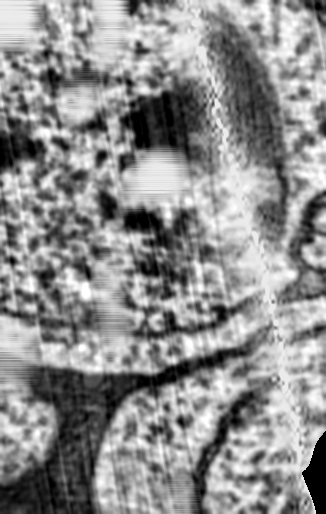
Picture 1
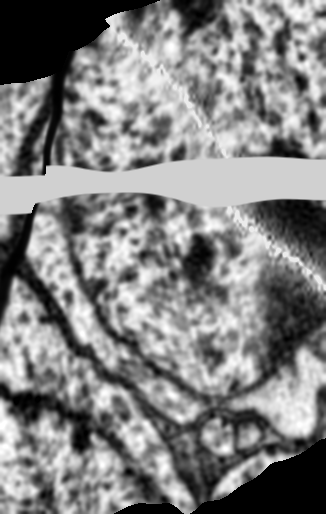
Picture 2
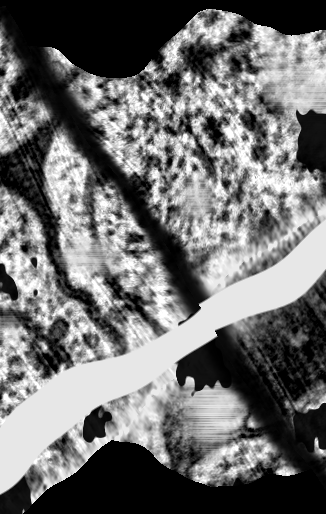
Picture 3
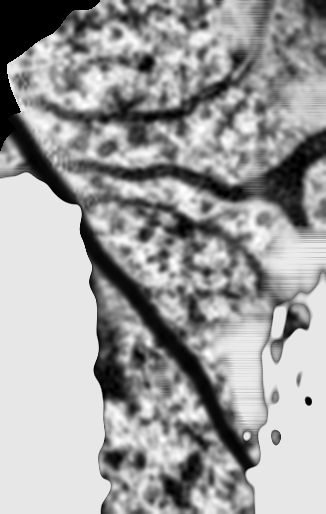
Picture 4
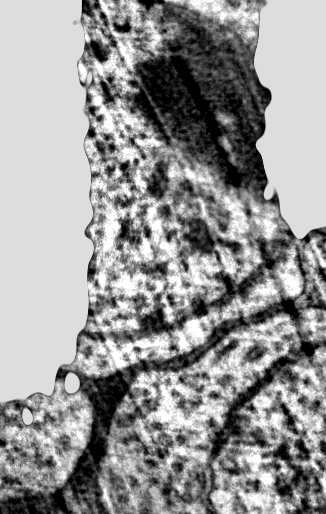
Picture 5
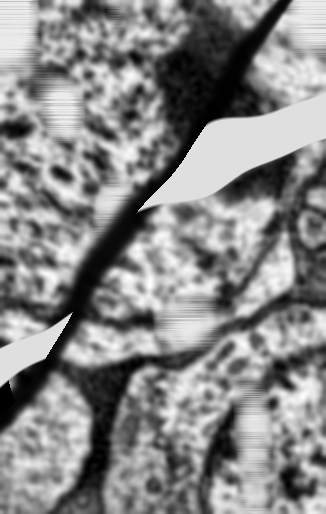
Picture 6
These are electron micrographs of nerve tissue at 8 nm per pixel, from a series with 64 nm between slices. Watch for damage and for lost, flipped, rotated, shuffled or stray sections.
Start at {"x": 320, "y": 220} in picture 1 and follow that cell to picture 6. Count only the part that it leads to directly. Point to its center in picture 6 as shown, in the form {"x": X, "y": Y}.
{"x": 317, "y": 196}

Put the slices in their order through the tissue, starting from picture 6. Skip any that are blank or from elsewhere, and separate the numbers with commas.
6, 5, 4, 3, 2, 1

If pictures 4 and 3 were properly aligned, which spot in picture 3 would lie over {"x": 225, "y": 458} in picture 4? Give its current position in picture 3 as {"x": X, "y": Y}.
{"x": 247, "y": 81}

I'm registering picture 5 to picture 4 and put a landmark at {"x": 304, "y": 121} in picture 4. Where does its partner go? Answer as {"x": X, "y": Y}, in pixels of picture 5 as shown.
{"x": 116, "y": 457}

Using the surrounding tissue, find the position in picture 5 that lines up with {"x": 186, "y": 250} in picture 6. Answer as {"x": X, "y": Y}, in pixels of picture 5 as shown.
{"x": 190, "y": 232}

